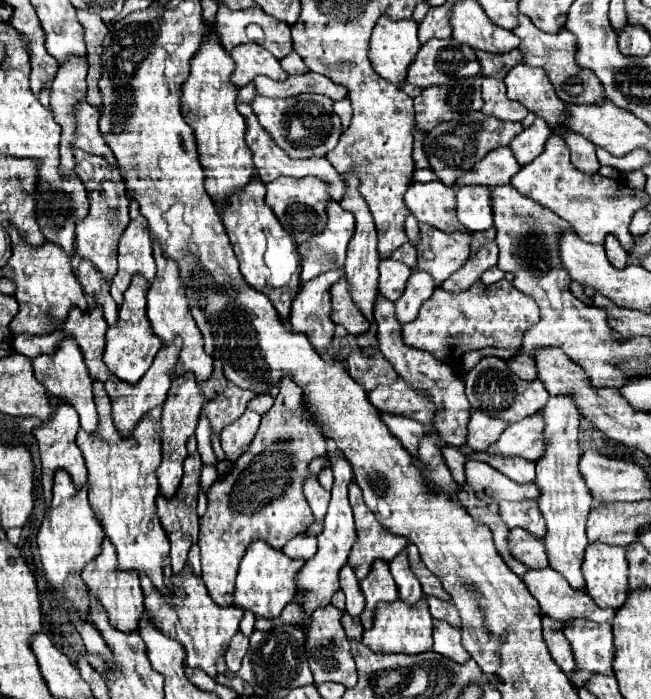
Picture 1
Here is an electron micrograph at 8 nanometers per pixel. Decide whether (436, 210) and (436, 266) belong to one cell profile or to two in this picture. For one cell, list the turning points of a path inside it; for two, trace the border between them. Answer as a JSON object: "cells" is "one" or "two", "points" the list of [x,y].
{"cells":"two","points":[[418,223],[430,224],[431,226],[434,226],[435,228],[438,228],[439,230],[448,233],[456,231],[466,231]]}

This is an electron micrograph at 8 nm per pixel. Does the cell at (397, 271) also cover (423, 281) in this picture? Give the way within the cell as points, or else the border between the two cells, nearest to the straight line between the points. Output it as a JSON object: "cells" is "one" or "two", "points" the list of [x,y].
{"cells":"two","points":[[395,303],[403,295],[404,289],[406,288],[407,282],[409,281],[411,274],[414,272],[414,269]]}

